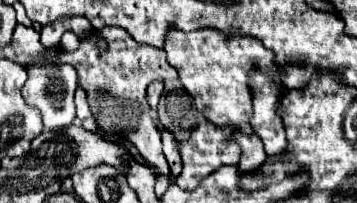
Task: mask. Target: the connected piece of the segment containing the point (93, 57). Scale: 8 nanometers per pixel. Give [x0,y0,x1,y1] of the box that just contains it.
[54,26,178,178]

